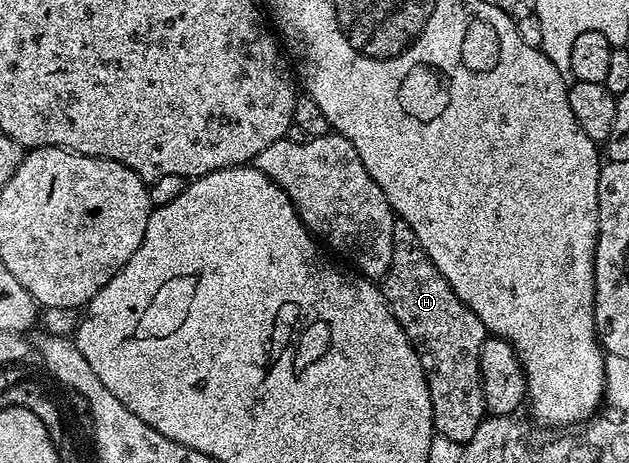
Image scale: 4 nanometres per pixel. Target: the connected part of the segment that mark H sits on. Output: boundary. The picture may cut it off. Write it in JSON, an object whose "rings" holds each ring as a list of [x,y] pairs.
{"rings":[[[399,219],[393,222],[391,267],[379,288],[391,315],[403,327],[415,355],[419,355],[431,395],[434,430],[464,447],[487,416],[479,371],[479,351],[487,336],[484,323],[451,291],[451,283],[439,275],[439,267],[431,263],[415,231]]]}

